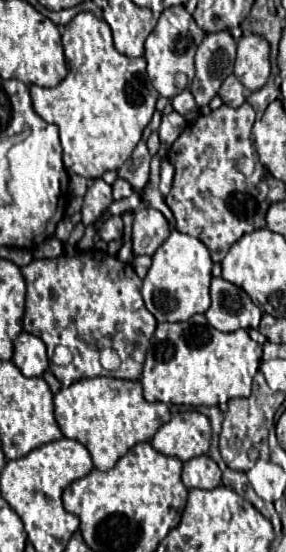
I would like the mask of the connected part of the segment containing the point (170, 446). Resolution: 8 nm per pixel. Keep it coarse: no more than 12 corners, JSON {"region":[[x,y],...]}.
{"region":[[199,411],[177,413],[151,445],[181,461],[207,455],[211,423]]}

